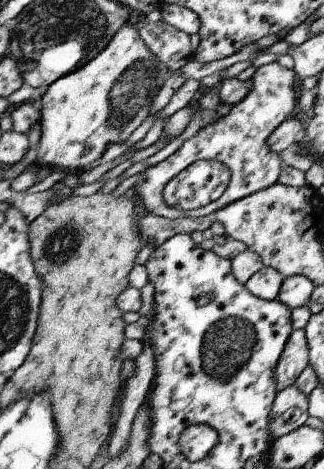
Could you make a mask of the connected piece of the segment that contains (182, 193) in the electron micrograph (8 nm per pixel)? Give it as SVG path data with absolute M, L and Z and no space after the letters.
M196 161L165 184L163 199L178 211L197 209L220 198L230 177L229 168L221 162Z

